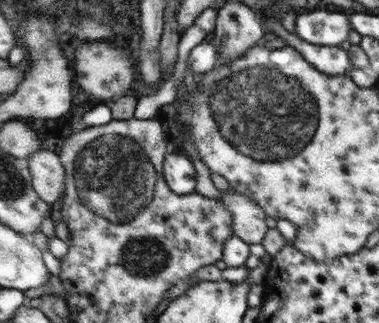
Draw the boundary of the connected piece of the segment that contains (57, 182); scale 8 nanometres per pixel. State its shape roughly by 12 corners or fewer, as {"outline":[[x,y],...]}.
{"outline":[[38,150],[26,160],[33,187],[48,204],[65,195],[60,156]]}

